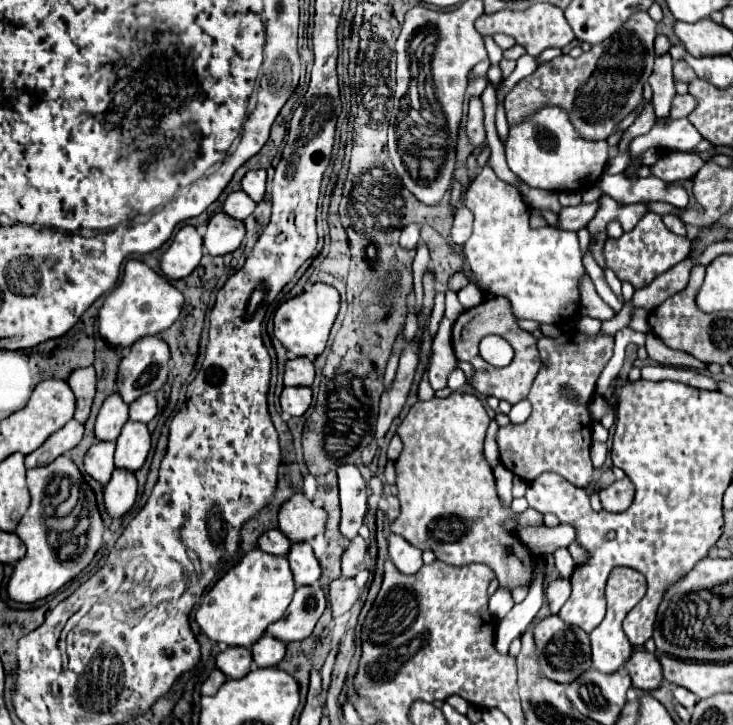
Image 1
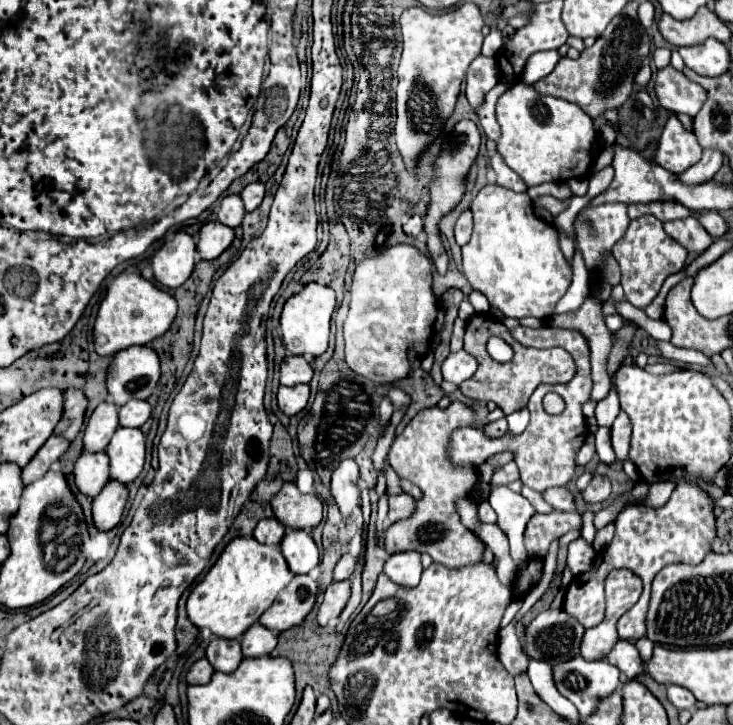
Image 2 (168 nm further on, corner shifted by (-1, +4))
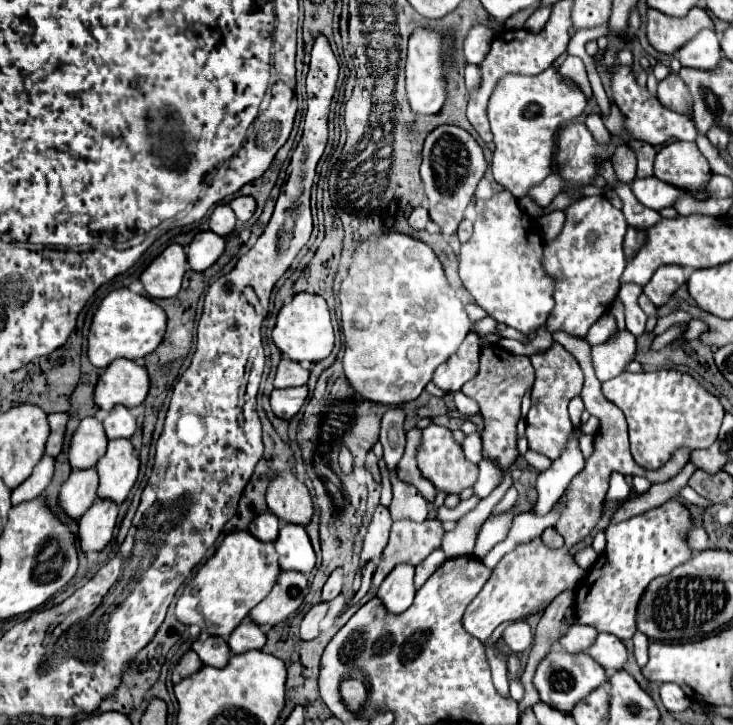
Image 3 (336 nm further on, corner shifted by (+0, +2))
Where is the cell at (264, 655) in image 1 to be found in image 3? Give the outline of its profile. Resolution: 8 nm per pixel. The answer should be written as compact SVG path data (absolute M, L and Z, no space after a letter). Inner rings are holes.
M245 618L247 622L241 622L229 636L229 648L233 654L243 654L249 650L261 650L265 644L265 634L261 632L261 628L251 622L249 618Z

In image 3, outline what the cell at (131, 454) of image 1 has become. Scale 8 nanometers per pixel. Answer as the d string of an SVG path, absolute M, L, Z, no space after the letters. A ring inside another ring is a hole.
M125 438L111 440L105 456L95 468L99 474L97 496L101 500L111 500L117 506L123 504L139 474L139 460L133 456L131 442Z

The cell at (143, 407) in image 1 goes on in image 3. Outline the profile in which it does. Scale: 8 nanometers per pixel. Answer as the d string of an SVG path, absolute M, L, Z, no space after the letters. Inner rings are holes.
M115 406L109 414L103 416L103 428L105 428L105 436L109 440L131 438L137 428L137 422L125 406Z

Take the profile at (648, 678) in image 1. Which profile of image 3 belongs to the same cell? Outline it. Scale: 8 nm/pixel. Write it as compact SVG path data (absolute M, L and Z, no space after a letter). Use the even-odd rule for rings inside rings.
M599 634L597 640L593 642L593 646L587 650L587 654L609 672L623 668L625 660L627 660L625 644L611 634Z

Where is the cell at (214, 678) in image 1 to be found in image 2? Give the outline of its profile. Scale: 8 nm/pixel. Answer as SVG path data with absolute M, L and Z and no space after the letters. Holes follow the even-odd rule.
M202 658L188 672L188 684L208 684L208 680L212 680L212 674L214 674L212 664L208 664L208 660Z

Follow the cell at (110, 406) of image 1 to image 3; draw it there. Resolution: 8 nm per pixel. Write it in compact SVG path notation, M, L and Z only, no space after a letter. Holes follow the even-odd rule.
M83 418L69 442L69 464L73 470L95 468L97 460L105 454L107 436L97 418Z

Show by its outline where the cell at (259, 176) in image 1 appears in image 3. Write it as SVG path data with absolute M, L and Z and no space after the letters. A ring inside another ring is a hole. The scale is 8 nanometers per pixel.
M251 196L233 198L233 200L229 202L229 206L231 206L231 210L235 212L235 216L237 216L239 222L251 220L251 216L253 216L253 212L255 212L255 200L253 200Z

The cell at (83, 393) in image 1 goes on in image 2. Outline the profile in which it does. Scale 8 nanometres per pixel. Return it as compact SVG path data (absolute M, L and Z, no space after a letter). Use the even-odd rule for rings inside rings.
M68 388L64 392L64 398L66 398L64 414L62 414L62 420L58 422L54 432L62 434L68 440L74 440L84 424L84 412L88 406L88 398L82 388Z

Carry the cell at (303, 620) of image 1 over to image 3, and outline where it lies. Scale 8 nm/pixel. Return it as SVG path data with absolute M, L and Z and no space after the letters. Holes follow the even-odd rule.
M283 570L273 590L267 594L267 598L263 598L263 602L259 602L251 610L249 618L259 626L263 624L275 626L283 622L289 614L293 614L301 606L305 590L307 590L307 576Z

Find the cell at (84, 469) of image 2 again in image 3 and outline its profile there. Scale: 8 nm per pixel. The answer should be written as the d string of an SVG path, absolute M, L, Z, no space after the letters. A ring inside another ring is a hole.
M95 468L73 470L67 482L59 490L59 508L71 520L79 520L97 498L95 494L97 484L99 484L99 478L95 474Z

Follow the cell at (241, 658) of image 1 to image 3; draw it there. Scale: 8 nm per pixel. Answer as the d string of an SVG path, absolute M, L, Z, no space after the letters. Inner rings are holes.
M201 634L201 636L207 636L207 638L199 638L191 646L197 652L197 656L201 658L201 662L207 666L213 666L213 668L225 666L231 656L227 642L219 636L209 636L209 634Z

